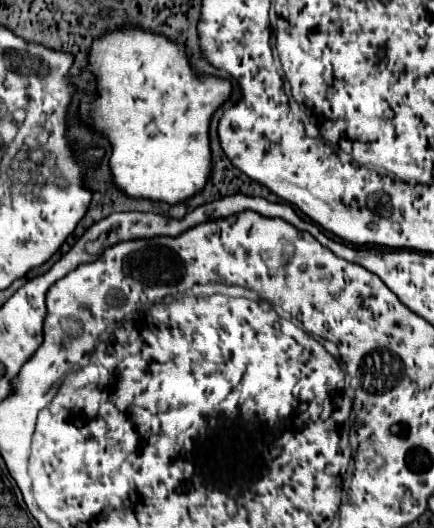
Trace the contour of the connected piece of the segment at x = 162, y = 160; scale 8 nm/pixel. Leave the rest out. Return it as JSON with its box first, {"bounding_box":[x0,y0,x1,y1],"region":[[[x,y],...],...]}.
{"bounding_box":[80,27,232,205],"region":[[[124,27],[92,43],[90,71],[98,77],[100,99],[92,105],[82,105],[80,109],[82,117],[98,131],[104,131],[112,143],[110,169],[114,185],[130,197],[146,197],[170,205],[186,201],[190,195],[198,193],[210,175],[210,117],[228,99],[232,91],[230,81],[194,75],[182,45],[168,41],[162,35],[152,35],[140,27]]]}

